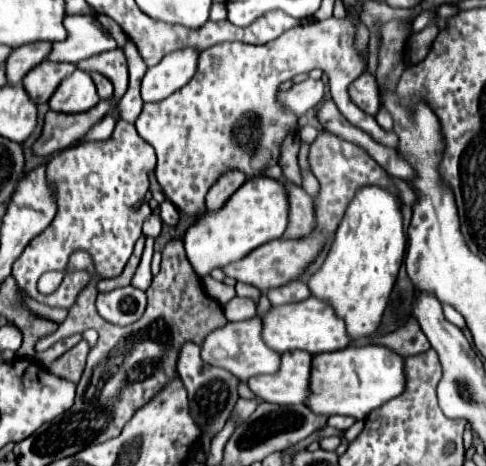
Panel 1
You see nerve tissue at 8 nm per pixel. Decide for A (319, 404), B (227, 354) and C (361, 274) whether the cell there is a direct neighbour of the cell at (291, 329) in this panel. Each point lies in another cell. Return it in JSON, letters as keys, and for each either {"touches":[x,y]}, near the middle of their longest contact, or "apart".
{"A":{"touches":[335,350]},"B":{"touches":[265,342]},"C":{"touches":[337,315]}}

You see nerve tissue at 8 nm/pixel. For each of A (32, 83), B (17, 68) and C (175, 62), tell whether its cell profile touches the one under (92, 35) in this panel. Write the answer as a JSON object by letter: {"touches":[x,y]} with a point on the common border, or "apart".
{"A":{"touches":[63,61]},"B":{"touches":[50,51]},"C":"apart"}

